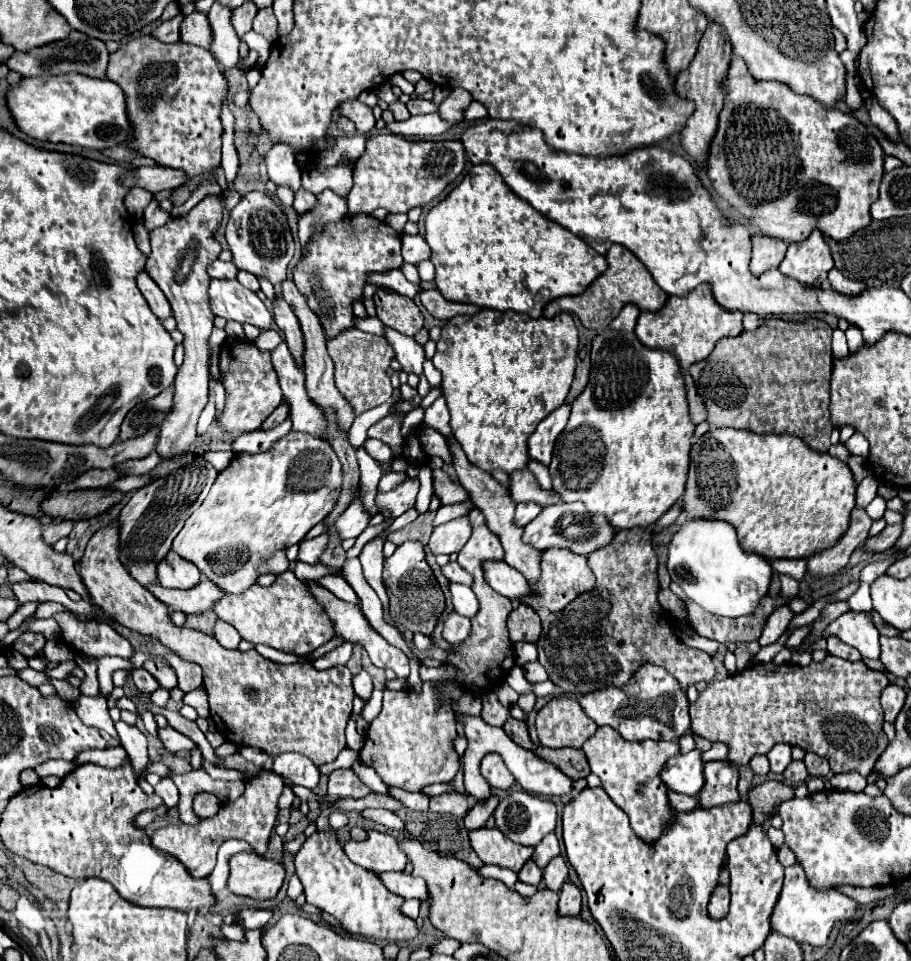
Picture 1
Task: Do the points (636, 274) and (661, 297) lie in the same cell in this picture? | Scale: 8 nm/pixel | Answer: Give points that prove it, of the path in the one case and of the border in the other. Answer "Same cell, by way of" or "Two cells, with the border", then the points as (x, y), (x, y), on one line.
Same cell, by way of (649, 288)

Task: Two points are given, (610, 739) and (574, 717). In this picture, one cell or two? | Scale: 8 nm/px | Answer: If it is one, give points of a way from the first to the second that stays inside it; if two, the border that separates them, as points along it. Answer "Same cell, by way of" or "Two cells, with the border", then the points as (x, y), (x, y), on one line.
Two cells, with the border (582, 749), (584, 742), (588, 740), (588, 738), (591, 738), (596, 733), (596, 730), (599, 727)

